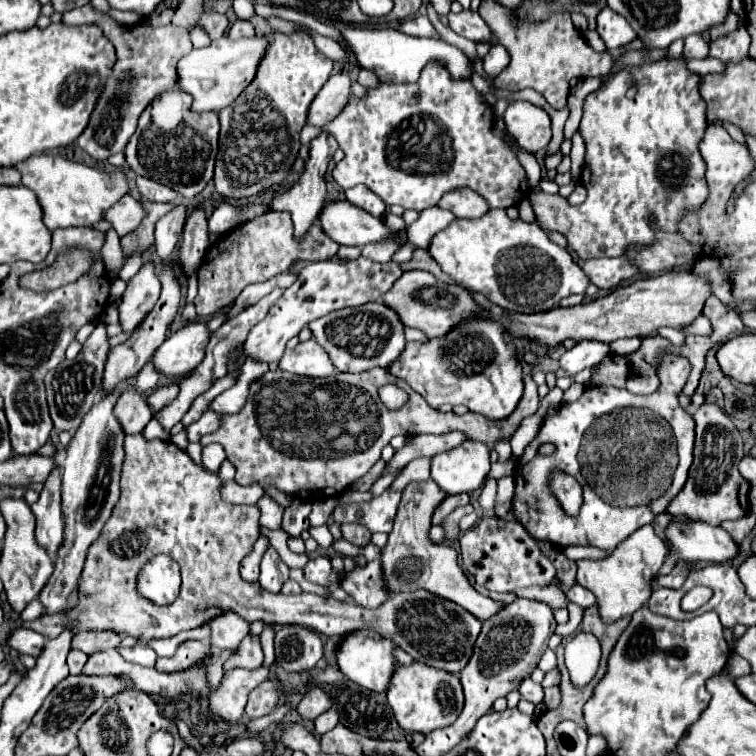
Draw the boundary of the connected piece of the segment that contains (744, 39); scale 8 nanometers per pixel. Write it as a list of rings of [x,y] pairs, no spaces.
[[[746,26],[736,28],[734,32],[714,40],[708,44],[710,46],[710,56],[722,60],[722,62],[740,62],[742,58],[748,56],[748,46],[750,46],[750,34]]]

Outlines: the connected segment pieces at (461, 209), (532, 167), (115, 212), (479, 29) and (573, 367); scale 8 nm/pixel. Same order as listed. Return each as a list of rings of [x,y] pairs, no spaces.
[[[456,188],[446,192],[446,196],[442,196],[436,206],[450,210],[458,218],[480,218],[488,212],[488,204],[484,202],[484,198],[470,188]]]
[[[516,152],[516,156],[518,156],[520,164],[522,164],[524,170],[526,170],[530,192],[532,192],[532,194],[540,192],[540,186],[538,186],[538,182],[540,182],[540,166],[538,166],[536,158],[534,158],[532,154],[526,154],[526,152]]]
[[[130,194],[122,196],[122,200],[118,200],[114,206],[110,206],[106,210],[104,220],[112,224],[112,228],[124,236],[128,232],[132,232],[144,218],[144,210],[140,206],[138,200],[134,200]]]
[[[462,10],[460,14],[448,14],[448,24],[456,34],[462,34],[464,38],[472,40],[472,42],[484,42],[494,46],[496,40],[490,32],[490,26],[480,18],[478,12],[470,12],[470,10]]]
[[[580,342],[576,344],[572,350],[566,350],[562,356],[560,356],[560,368],[566,370],[570,376],[578,374],[580,370],[584,368],[590,368],[594,364],[598,364],[604,356],[610,354],[610,348],[608,344],[602,344],[602,342]]]

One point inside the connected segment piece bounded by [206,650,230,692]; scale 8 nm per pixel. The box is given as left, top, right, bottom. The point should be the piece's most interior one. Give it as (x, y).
(214, 674)

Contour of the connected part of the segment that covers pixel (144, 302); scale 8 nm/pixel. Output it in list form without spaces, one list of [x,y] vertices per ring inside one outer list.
[[[144,264],[140,272],[128,282],[128,288],[118,302],[118,314],[120,314],[120,326],[122,332],[132,332],[150,308],[154,308],[156,300],[160,296],[160,282],[154,272],[154,264]]]

